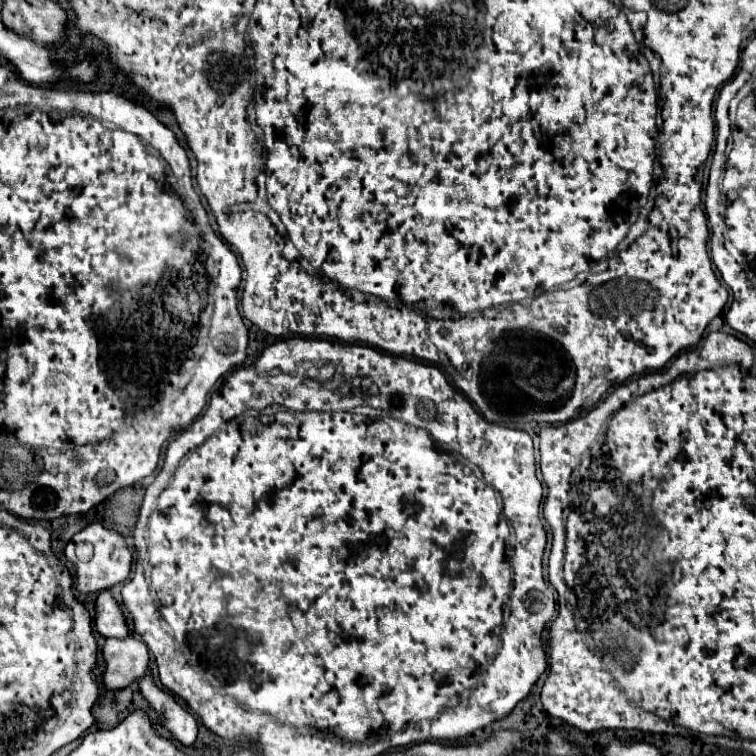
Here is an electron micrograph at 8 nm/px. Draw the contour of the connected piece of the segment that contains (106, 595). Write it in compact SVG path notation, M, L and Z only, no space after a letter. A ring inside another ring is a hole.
M110 590L100 592L100 596L96 598L94 624L96 624L96 630L104 638L124 638L124 636L128 636L126 616L124 616L122 608L118 606L118 602L114 600L114 596L110 594Z

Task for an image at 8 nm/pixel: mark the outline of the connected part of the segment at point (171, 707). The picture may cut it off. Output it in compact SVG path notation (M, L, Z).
M146 670L140 678L140 692L146 702L156 710L162 724L174 734L174 738L180 740L184 746L192 746L198 734L196 718L184 706L180 706L172 694L154 684L150 670Z

